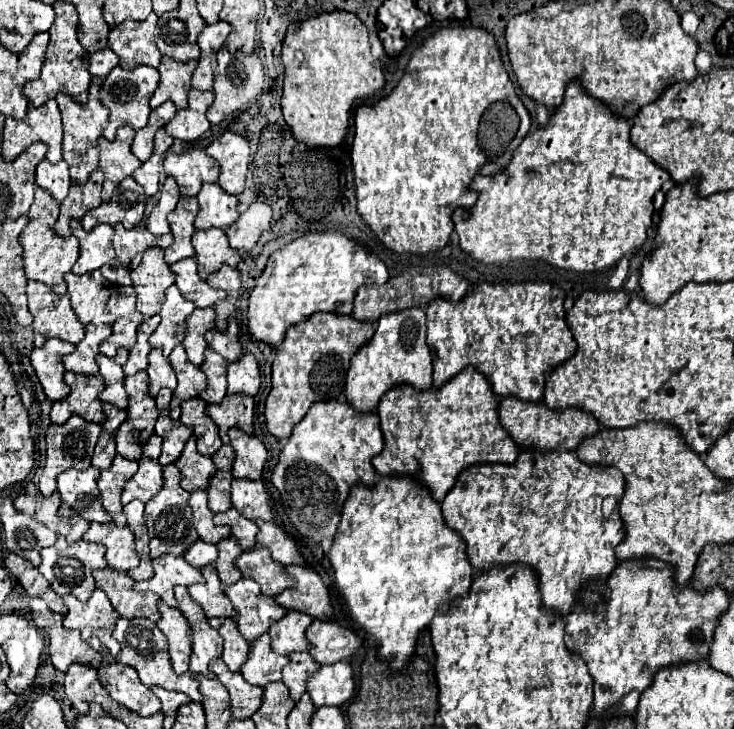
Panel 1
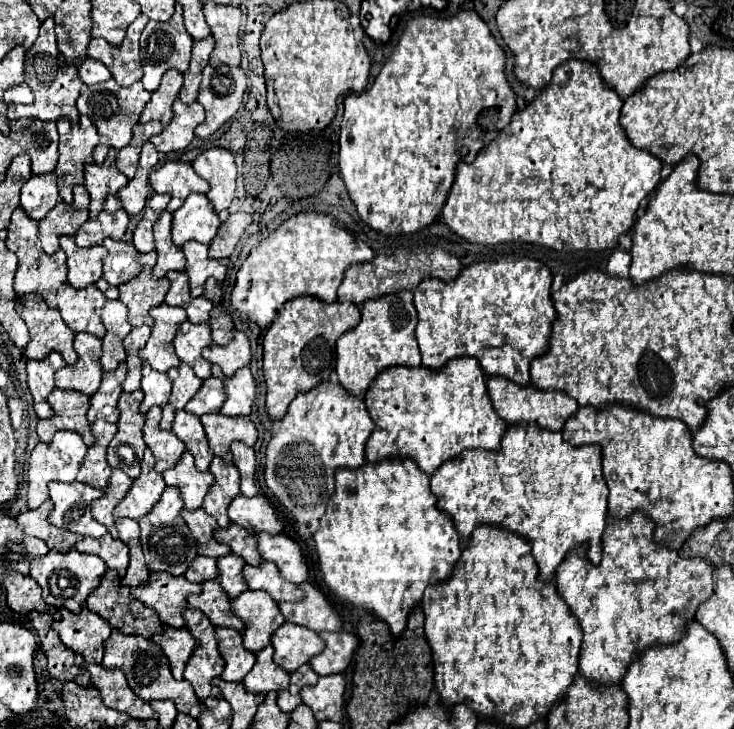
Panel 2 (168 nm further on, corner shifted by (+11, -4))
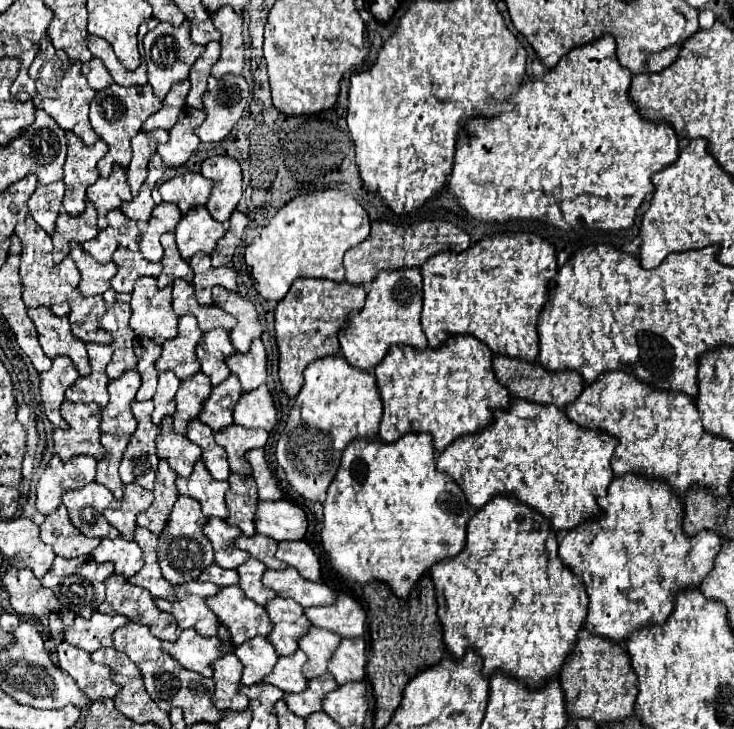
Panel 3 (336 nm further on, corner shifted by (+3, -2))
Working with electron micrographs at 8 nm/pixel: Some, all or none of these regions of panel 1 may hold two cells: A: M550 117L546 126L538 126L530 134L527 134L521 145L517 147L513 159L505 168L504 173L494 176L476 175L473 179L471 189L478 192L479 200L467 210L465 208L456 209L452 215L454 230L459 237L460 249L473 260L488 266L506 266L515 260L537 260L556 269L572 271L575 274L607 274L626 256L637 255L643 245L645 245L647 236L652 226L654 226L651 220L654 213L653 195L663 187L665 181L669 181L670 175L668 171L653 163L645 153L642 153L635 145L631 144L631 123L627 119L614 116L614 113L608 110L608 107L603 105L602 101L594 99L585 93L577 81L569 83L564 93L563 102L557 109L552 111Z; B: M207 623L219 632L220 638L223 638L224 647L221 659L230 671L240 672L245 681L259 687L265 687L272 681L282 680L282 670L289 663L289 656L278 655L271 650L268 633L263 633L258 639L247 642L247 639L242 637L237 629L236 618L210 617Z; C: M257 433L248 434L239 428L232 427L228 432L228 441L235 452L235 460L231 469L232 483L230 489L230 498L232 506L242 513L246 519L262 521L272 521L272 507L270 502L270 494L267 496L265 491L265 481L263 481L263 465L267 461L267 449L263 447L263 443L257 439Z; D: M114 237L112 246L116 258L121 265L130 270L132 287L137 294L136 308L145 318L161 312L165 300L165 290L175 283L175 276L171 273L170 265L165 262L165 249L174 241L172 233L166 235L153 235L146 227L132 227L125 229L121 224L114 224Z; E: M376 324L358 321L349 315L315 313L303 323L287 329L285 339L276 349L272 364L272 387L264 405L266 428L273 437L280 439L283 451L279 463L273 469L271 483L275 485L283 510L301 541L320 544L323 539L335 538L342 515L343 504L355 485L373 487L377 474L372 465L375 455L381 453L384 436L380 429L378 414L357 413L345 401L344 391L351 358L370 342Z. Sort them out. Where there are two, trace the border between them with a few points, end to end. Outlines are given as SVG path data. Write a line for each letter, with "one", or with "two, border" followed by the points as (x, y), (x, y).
A: one
B: two, border (250, 642), (249, 653), (245, 662), (239, 668), (240, 671)
C: two, border (232, 478), (247, 478), (262, 480)
D: two, border (164, 250), (160, 246), (150, 246), (142, 254), (138, 264), (130, 270)
E: two, border (344, 401), (334, 399), (316, 402), (292, 429), (288, 437), (281, 441)

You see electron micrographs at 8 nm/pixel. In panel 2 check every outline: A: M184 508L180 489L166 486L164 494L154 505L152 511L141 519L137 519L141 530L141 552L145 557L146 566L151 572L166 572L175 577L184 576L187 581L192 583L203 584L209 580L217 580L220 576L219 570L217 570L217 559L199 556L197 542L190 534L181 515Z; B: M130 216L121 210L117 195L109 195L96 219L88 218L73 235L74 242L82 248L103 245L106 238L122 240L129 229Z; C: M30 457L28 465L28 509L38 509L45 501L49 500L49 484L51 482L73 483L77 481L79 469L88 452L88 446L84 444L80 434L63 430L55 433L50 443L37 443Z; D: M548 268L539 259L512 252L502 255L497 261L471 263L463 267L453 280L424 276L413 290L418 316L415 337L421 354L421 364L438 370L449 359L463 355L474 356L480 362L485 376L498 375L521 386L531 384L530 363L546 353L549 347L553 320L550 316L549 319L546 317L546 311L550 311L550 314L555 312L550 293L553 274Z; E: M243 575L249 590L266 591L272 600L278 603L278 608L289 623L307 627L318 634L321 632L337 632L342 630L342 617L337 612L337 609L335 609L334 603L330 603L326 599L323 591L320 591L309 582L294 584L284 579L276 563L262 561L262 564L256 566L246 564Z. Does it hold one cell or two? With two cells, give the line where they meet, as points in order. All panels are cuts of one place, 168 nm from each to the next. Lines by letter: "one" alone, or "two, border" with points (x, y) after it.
A: two, border (198, 556), (187, 566), (184, 575)
B: one
C: one
D: one
E: two, border (299, 584), (304, 592), (304, 596), (301, 599), (283, 601), (278, 604)

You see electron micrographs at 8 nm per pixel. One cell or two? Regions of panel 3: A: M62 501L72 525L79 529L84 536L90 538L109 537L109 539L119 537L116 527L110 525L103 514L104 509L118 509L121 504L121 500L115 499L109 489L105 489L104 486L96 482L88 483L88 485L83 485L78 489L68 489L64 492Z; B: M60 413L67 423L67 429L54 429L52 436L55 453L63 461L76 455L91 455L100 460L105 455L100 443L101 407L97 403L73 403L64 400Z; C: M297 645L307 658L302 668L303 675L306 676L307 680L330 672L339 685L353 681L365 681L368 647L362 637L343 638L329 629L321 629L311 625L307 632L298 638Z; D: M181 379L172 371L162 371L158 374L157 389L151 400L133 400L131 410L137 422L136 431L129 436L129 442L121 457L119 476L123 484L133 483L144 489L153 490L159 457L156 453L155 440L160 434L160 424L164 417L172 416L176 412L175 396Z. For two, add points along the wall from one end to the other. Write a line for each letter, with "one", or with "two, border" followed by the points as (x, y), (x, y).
A: one
B: one
C: two, border (343, 638), (326, 661), (327, 671)
D: two, border (151, 399), (153, 409), (150, 418), (159, 426)

